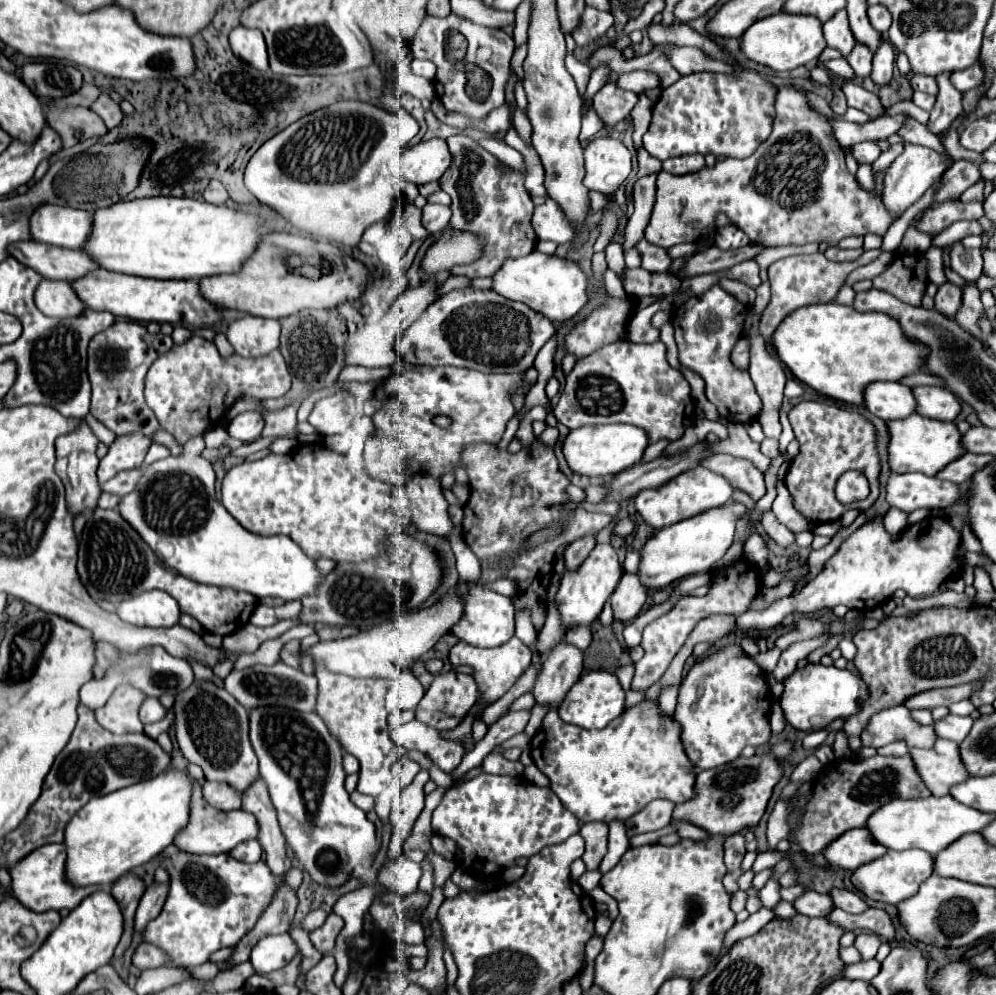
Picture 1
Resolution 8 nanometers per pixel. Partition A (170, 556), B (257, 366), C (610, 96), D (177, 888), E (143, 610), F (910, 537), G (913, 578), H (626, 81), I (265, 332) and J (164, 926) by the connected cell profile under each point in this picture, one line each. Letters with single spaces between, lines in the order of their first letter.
A
B
C
D J
E
F G
H
I

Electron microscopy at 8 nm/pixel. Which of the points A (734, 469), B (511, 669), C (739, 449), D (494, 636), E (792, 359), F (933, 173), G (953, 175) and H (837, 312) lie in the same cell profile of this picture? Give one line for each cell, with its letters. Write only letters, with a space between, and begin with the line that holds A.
A
B
C
D
E H
F
G

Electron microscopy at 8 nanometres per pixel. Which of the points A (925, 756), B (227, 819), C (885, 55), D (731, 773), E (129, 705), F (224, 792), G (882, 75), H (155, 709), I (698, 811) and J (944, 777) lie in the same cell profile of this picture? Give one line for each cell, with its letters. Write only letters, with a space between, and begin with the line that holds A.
A J
B
C G
D I
E
F
H

